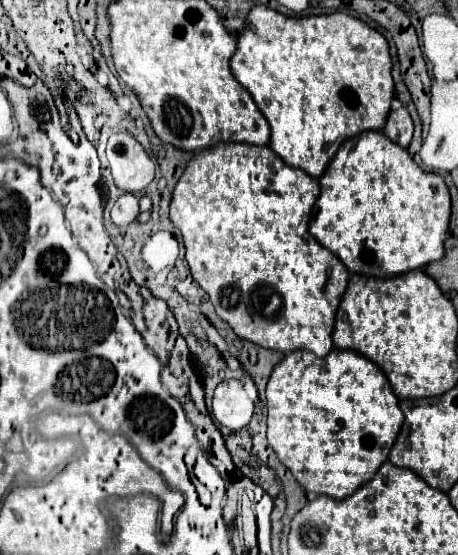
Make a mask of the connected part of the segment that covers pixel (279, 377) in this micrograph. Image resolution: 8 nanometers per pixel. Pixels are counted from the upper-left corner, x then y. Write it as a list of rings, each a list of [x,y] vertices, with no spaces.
[[[332,348],[330,354],[326,358],[318,358],[316,354],[310,354],[308,350],[294,350],[290,354],[286,354],[272,370],[268,386],[266,386],[266,402],[268,402],[268,442],[274,448],[274,452],[278,454],[280,462],[294,474],[294,478],[300,482],[300,486],[308,492],[316,492],[316,494],[326,494],[330,498],[346,498],[352,496],[356,492],[356,488],[362,486],[362,482],[368,482],[376,470],[382,466],[382,462],[388,460],[390,448],[400,432],[400,424],[404,420],[402,410],[398,408],[398,398],[394,396],[388,378],[384,376],[384,372],[370,362],[366,356],[354,352],[354,350],[338,350]]]

